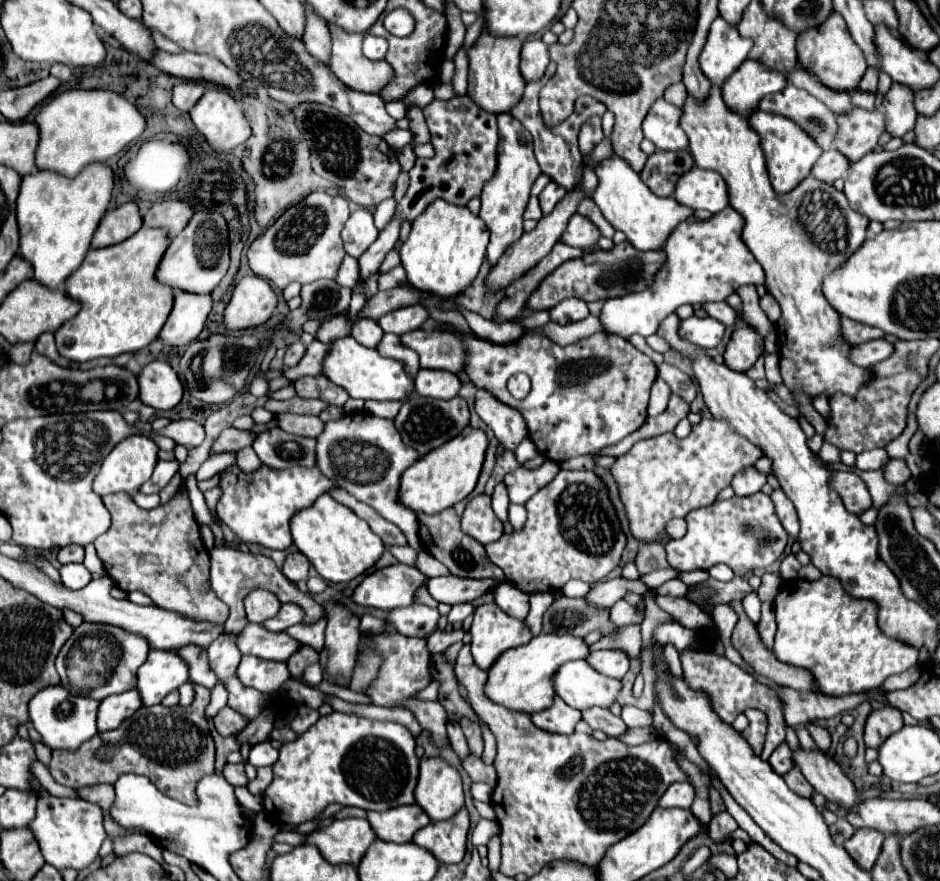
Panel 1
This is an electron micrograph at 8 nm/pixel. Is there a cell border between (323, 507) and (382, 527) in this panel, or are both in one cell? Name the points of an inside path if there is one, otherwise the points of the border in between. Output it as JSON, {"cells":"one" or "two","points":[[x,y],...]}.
{"cells":"two","points":[[329,492],[339,503],[349,507],[363,521],[366,521],[373,530],[373,533],[376,533],[378,538],[381,538],[381,541],[387,547]]}

